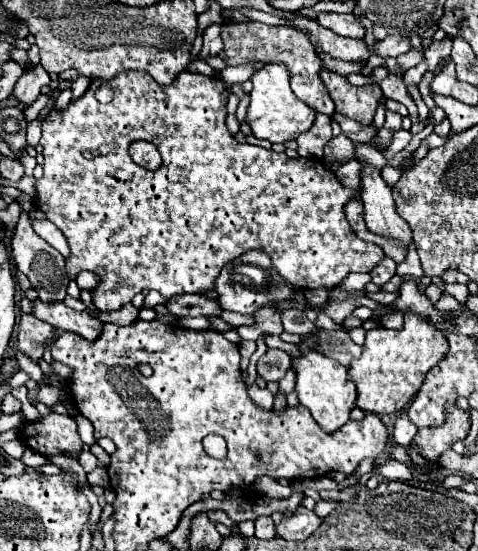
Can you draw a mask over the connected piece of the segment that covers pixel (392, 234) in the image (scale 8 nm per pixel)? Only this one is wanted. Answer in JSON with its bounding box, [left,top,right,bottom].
[360,161,412,247]

